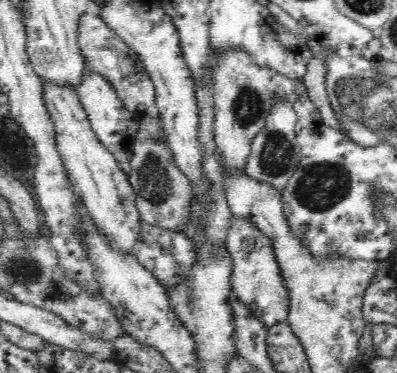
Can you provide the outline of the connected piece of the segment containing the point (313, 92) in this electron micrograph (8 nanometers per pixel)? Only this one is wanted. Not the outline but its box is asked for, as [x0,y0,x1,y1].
[303,55,344,134]

